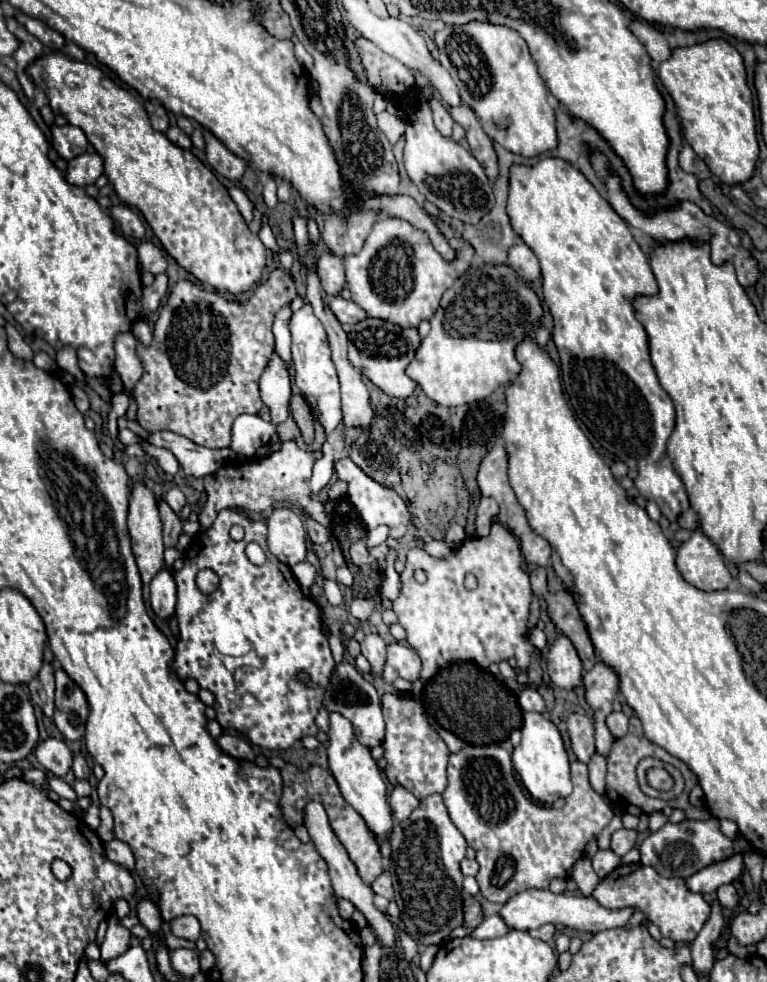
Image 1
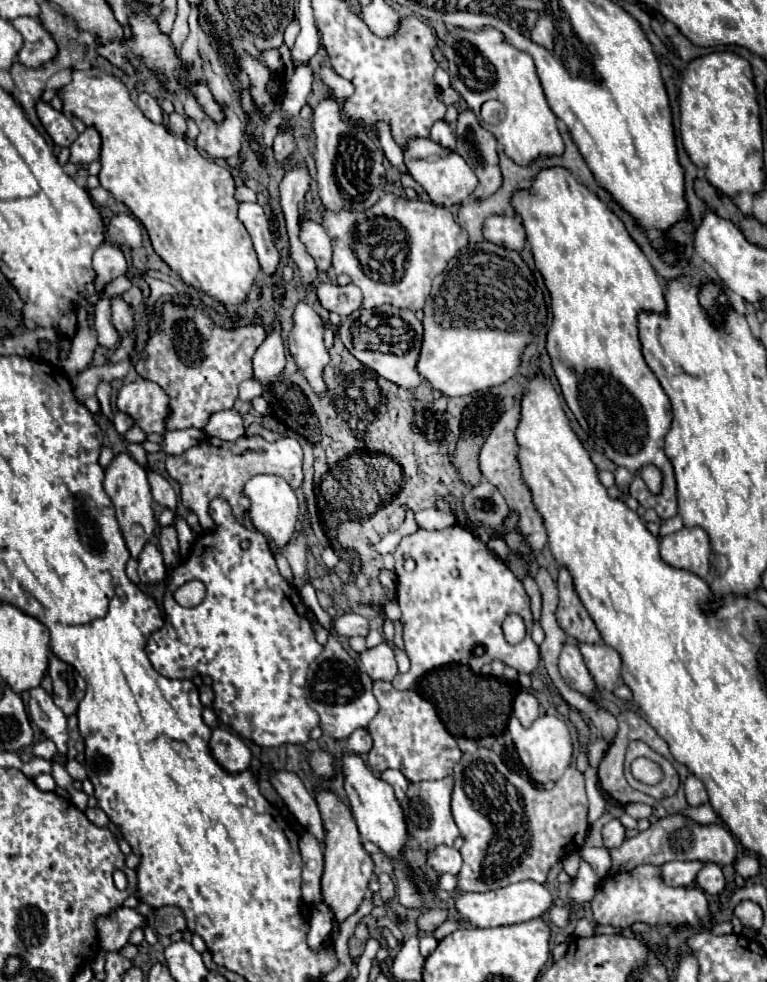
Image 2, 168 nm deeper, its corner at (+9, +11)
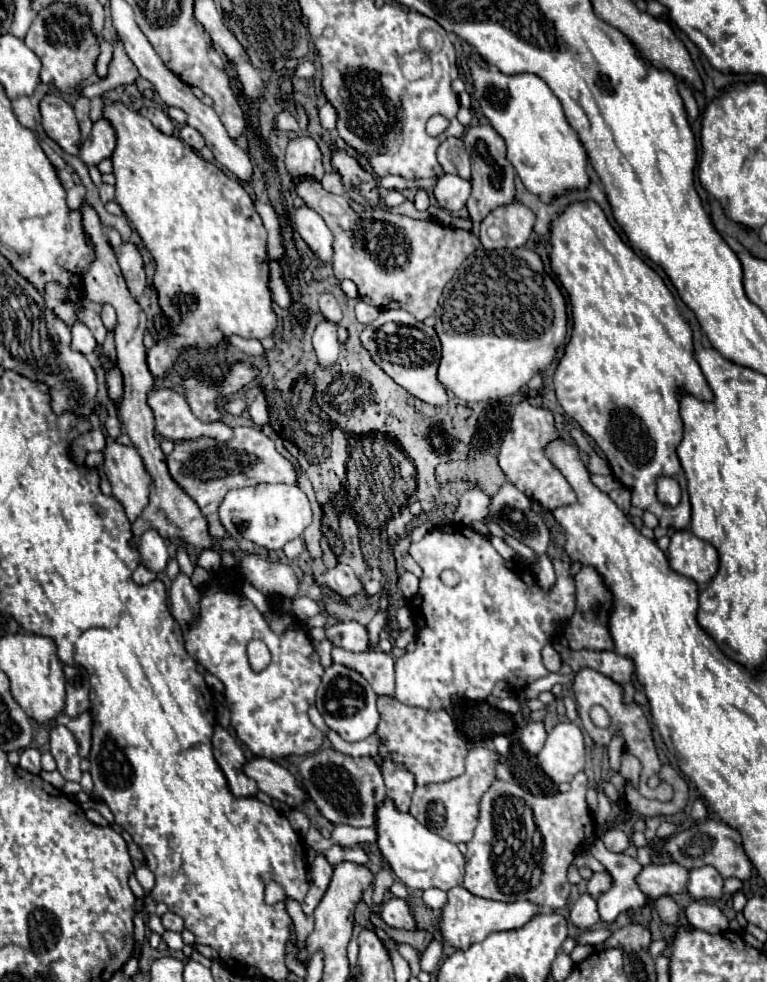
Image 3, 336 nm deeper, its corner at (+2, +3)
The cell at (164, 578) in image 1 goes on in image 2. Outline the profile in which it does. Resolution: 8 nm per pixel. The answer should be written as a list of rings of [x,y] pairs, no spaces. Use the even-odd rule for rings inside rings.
[[[146,543],[144,549],[138,555],[138,575],[140,581],[146,583],[158,583],[166,575],[166,567],[162,561],[162,553],[154,543]]]

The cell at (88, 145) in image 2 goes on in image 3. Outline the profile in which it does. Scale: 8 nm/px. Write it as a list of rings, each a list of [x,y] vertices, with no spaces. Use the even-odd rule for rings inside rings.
[[[105,119],[93,123],[91,135],[81,143],[79,157],[85,165],[99,165],[103,159],[109,159],[115,149],[115,133]]]

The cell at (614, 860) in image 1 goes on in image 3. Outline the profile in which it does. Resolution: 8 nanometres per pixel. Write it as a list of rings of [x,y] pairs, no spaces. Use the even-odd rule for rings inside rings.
[[[595,871],[593,877],[591,877],[589,883],[587,883],[587,893],[597,899],[597,897],[599,897],[601,893],[605,893],[609,887],[611,887],[611,875],[609,875],[609,871]]]

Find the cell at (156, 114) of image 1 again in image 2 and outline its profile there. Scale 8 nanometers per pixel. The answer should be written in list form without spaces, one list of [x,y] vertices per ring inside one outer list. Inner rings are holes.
[[[142,93],[140,97],[138,97],[138,107],[142,109],[142,113],[150,119],[150,121],[154,121],[154,123],[162,123],[162,109],[160,109],[160,105],[156,103],[156,99],[152,97],[152,95],[148,95],[148,93]]]

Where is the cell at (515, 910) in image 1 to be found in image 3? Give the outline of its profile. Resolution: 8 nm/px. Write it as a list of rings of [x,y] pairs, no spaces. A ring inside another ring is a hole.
[[[455,887],[449,891],[449,903],[443,907],[443,915],[439,921],[441,935],[457,949],[467,949],[471,943],[483,941],[487,935],[495,931],[511,931],[521,929],[527,921],[541,913],[541,907],[529,899],[505,903],[505,901],[489,901],[477,895],[471,895],[465,887]]]

